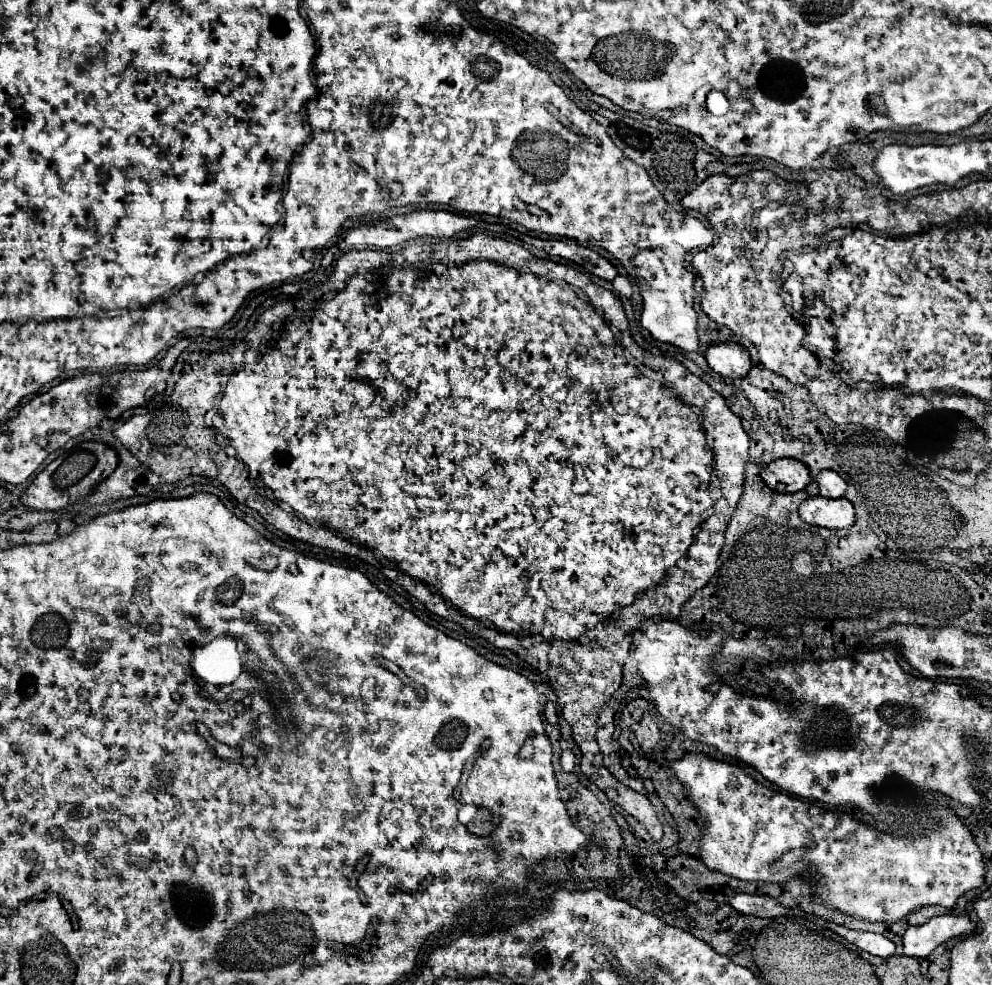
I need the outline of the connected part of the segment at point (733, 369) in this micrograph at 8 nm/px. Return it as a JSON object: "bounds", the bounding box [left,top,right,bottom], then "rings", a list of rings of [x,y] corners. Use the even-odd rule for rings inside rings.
{"bounds":[704,341,752,377],"rings":[[[734,341],[712,343],[704,355],[712,371],[720,373],[722,377],[744,377],[752,367],[746,347]]]}

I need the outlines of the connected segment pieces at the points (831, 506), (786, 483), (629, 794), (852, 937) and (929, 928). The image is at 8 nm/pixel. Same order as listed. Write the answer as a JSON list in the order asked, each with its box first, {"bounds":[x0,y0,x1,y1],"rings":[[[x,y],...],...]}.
[{"bounds":[798,497,854,529],"rings":[[[810,497],[802,501],[798,509],[804,523],[826,527],[826,529],[844,529],[854,523],[854,507],[848,499],[826,499]]]},{"bounds":[760,459,812,493],"rings":[[[776,459],[762,467],[760,477],[772,491],[778,493],[802,491],[812,481],[808,467],[798,459]]]},{"bounds":[594,769,662,841],"rings":[[[606,769],[594,781],[598,781],[600,789],[608,795],[610,801],[614,801],[624,811],[628,811],[632,817],[636,817],[644,825],[644,829],[652,835],[654,841],[662,839],[662,823],[660,823],[654,807],[646,795],[640,795],[640,793],[624,787]]]},{"bounds":[832,925,896,959],"rings":[[[832,925],[832,929],[838,935],[842,935],[844,939],[848,939],[850,943],[854,943],[856,947],[860,947],[862,951],[868,951],[870,955],[876,955],[876,957],[882,957],[882,959],[896,955],[896,945],[890,939],[886,939],[884,935],[852,931],[852,929],[846,929],[846,927],[840,927],[840,925]]]},{"bounds":[902,915,976,959],"rings":[[[940,915],[932,917],[924,925],[908,927],[902,937],[902,949],[908,957],[924,959],[928,957],[938,945],[946,943],[952,937],[970,935],[976,929],[976,923],[970,921],[968,915],[954,917],[954,915]]]}]

